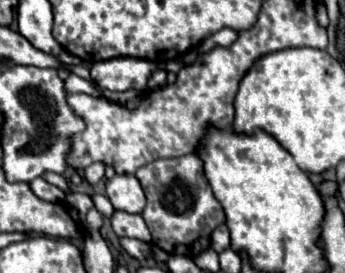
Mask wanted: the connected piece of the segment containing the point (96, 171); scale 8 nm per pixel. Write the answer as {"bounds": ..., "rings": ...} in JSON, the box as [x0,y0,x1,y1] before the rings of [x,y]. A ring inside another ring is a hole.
{"bounds":[84,162,104,184],"rings":[[[96,162],[84,170],[84,180],[88,184],[96,184],[100,178],[104,178],[104,164],[100,164],[100,162]]]}

